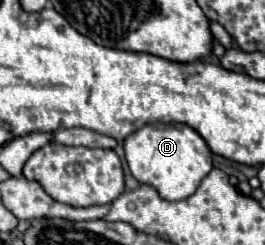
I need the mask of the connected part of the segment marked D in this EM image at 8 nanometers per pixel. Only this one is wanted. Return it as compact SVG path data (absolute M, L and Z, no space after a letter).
M184 123L144 125L124 139L124 151L132 175L140 183L158 189L158 193L168 201L190 197L212 169L212 153L206 141Z

